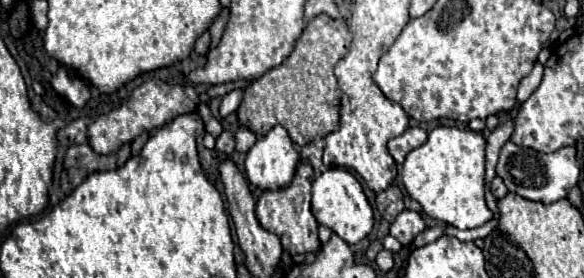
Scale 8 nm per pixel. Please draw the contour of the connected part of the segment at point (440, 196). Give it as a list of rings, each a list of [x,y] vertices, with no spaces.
[[[439,126],[429,132],[423,146],[411,150],[403,162],[403,186],[407,194],[417,200],[423,212],[435,220],[451,224],[459,230],[483,226],[493,218],[493,212],[485,204],[485,138],[473,130],[461,130],[457,126]]]

